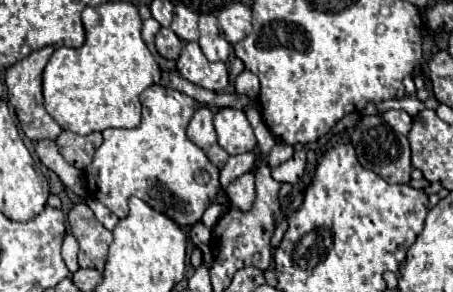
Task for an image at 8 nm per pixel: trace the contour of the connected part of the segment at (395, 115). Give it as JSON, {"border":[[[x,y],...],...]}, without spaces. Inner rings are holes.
{"border":[[[388,110],[382,114],[382,118],[392,126],[392,130],[400,132],[400,134],[408,134],[410,126],[412,126],[412,118],[404,112],[404,110]]]}

